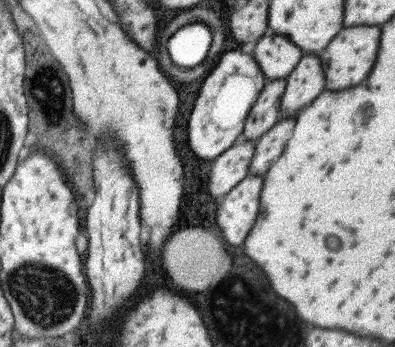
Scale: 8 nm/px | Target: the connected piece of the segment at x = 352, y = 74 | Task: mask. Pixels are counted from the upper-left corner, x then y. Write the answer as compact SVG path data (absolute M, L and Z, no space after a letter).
M353 26L342 28L341 32L335 34L327 46L317 54L323 65L324 90L339 91L359 84L369 74L375 62L377 42L379 42L379 26Z

